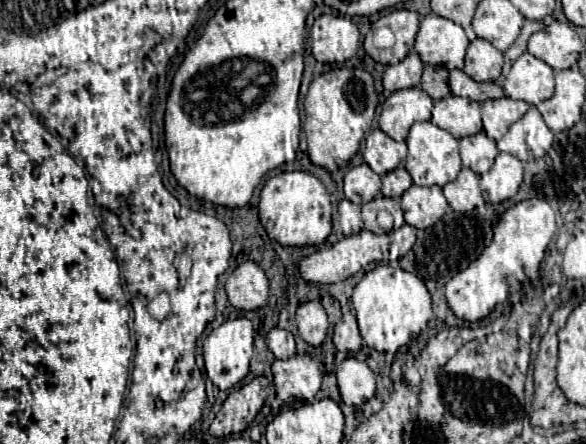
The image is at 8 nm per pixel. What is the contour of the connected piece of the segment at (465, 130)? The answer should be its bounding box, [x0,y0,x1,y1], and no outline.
[431,95,483,139]

